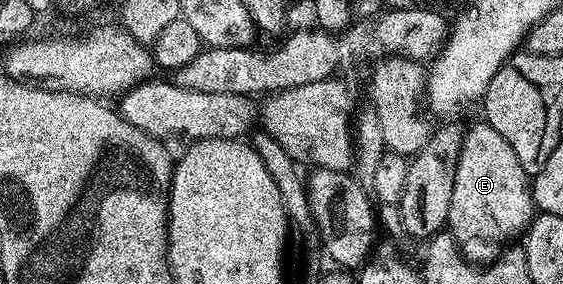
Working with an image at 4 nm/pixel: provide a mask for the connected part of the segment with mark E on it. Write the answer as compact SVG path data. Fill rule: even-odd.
M487 121L470 126L464 133L464 144L456 161L447 224L461 254L473 264L495 262L505 247L527 231L533 217L532 183L518 156L514 156L514 148Z

